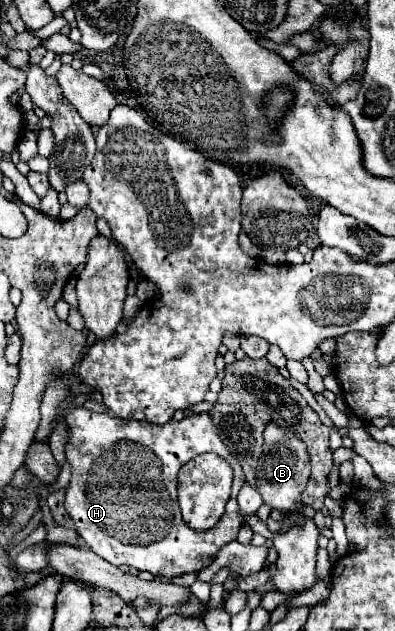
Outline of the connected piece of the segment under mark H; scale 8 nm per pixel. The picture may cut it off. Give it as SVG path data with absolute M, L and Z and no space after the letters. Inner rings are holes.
M75 407L67 411L65 421L69 435L65 457L71 465L65 509L93 553L113 565L131 565L139 571L175 577L211 565L217 551L237 539L241 513L235 497L243 485L243 469L229 449L223 447L207 413L185 415L181 421L171 419L171 423L153 425ZM209 451L227 459L231 465L233 495L225 515L211 531L191 531L183 523L177 505L177 473L189 459Z

